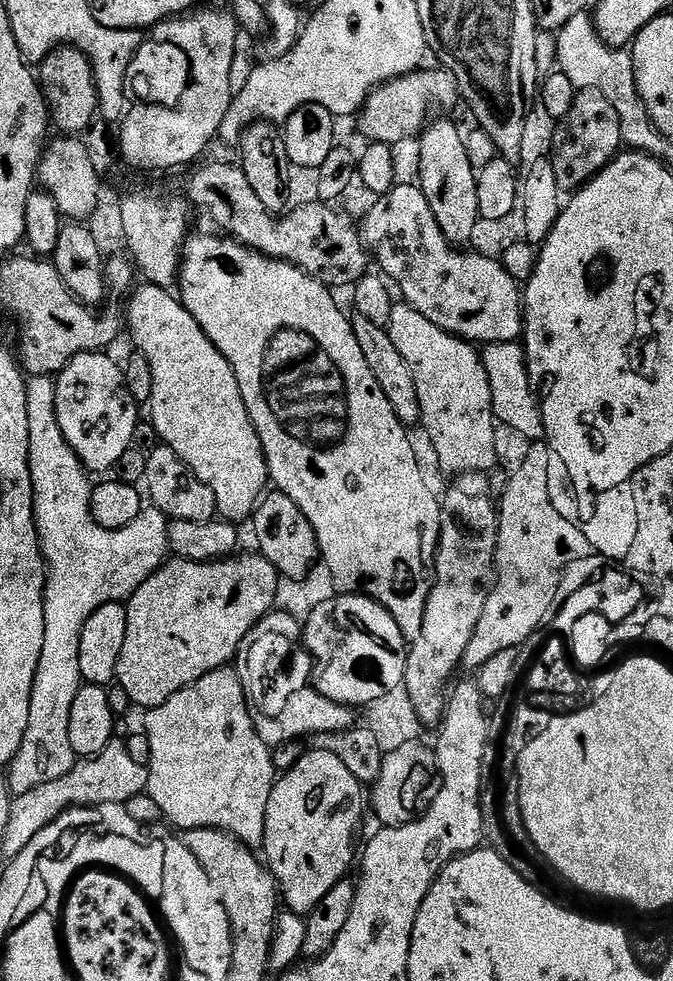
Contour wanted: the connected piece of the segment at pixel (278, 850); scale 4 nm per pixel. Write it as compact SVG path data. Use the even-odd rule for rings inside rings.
M335 750L328 752L305 751L300 761L292 769L283 773L272 786L270 802L266 806L266 826L262 841L262 856L266 867L276 880L276 887L282 897L282 904L289 913L307 914L334 890L339 880L349 875L352 855L357 855L356 831L360 828L360 819L366 812L366 792L346 770L342 758Z

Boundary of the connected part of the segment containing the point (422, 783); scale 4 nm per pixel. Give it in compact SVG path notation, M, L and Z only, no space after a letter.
M424 742L404 745L385 755L382 774L370 788L370 808L376 811L381 825L396 828L399 824L409 824L419 820L428 807L438 798L440 789L440 770L436 766L436 754Z

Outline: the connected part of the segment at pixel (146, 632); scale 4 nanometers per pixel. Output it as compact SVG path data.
M259 554L253 556L233 555L226 560L213 560L210 564L199 564L193 560L181 560L179 558L169 559L167 562L154 573L146 582L142 582L142 586L132 595L131 600L127 601L128 621L126 622L126 642L122 645L122 658L118 658L118 670L116 671L115 683L120 684L120 688L137 704L141 710L149 708L157 708L162 706L162 702L166 702L166 698L170 698L178 690L182 690L186 685L193 684L198 678L202 678L206 674L210 674L214 670L231 665L235 661L242 642L246 638L246 634L250 634L250 630L258 623L263 616L268 615L277 607L276 595L280 592L280 584L282 585L282 577L266 557Z

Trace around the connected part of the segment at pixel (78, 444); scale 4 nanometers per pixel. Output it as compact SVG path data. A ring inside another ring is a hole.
M103 351L78 354L55 377L58 426L89 473L111 473L112 467L132 447L134 430L142 423L141 409L124 381L124 370Z

